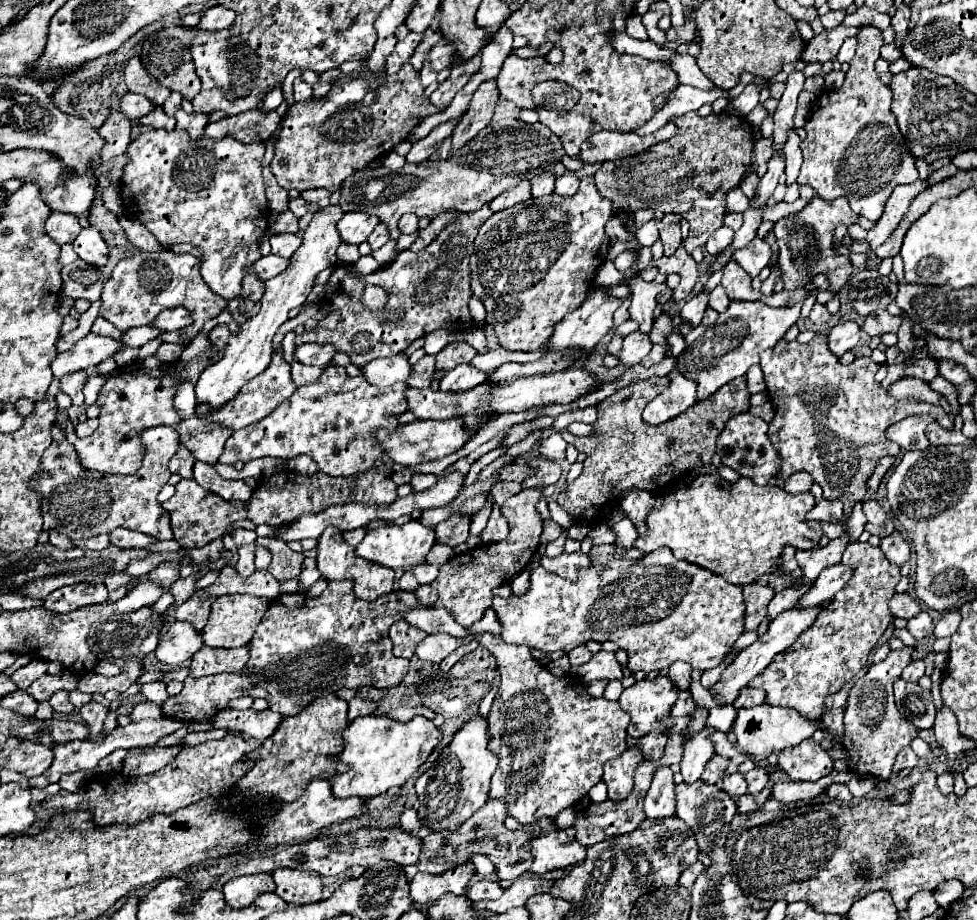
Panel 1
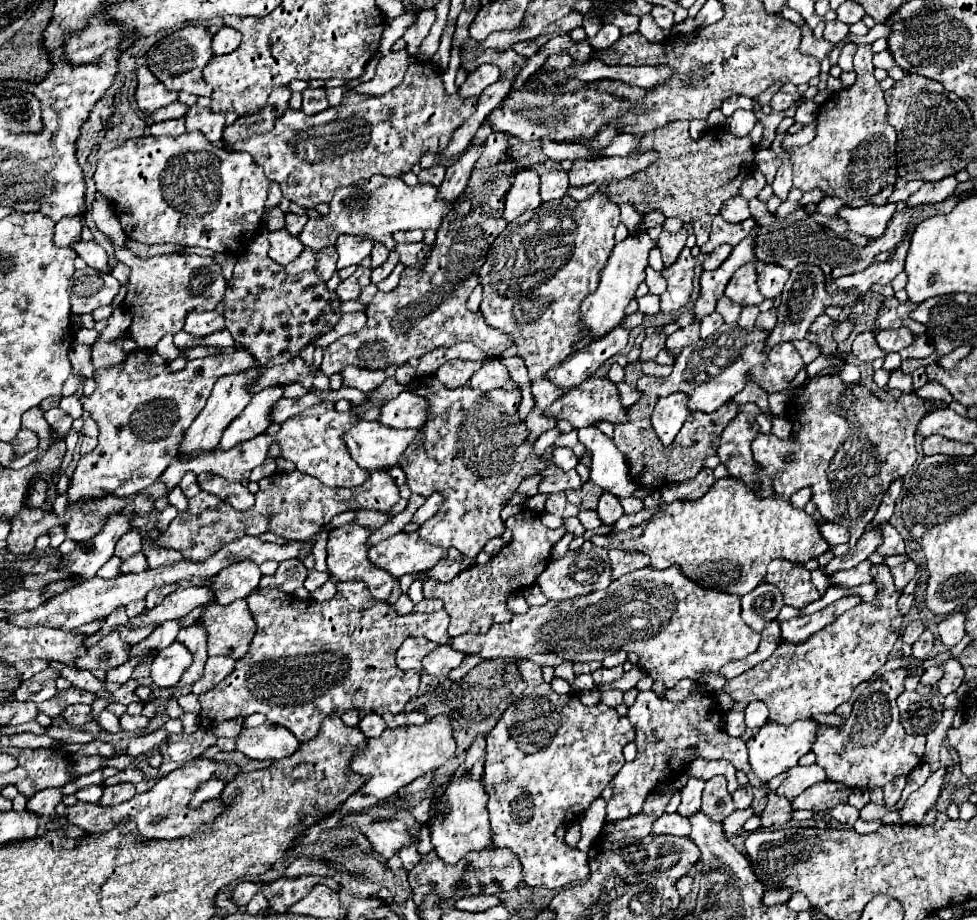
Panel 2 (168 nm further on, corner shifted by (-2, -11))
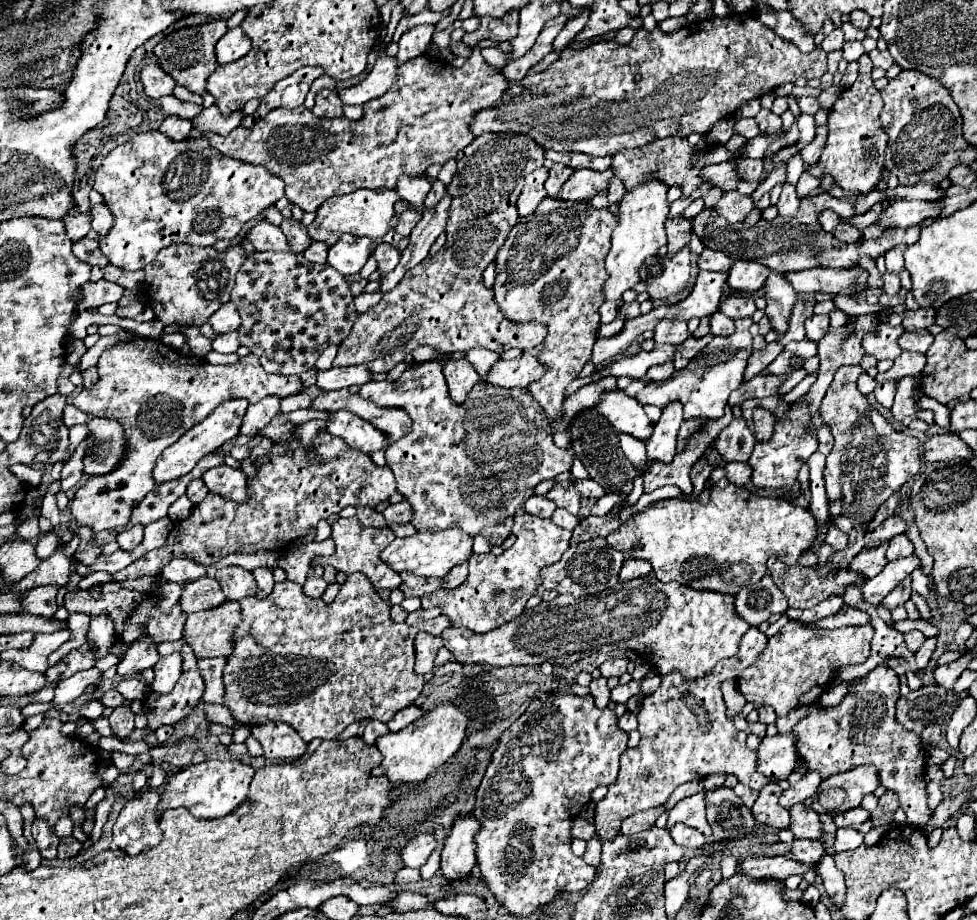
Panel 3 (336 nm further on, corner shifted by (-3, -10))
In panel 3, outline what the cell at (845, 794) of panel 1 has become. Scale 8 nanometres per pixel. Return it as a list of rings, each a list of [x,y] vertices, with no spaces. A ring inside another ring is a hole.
[[[855,807],[851,811],[845,811],[833,817],[837,827],[853,827],[853,829],[857,829],[865,819],[869,819],[869,811],[865,811],[863,807]]]

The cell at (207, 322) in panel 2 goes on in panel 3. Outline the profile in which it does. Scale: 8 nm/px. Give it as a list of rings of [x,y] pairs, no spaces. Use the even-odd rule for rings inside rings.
[[[225,303],[219,311],[209,317],[209,325],[215,333],[231,333],[239,327],[239,313],[235,311],[233,303]]]

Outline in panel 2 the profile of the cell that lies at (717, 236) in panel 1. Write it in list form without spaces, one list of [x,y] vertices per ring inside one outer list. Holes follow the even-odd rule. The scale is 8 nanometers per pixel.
[[[722,244],[722,246],[716,246],[710,254],[704,256],[704,262],[702,262],[702,268],[704,270],[716,270],[732,252],[732,246],[728,244]]]

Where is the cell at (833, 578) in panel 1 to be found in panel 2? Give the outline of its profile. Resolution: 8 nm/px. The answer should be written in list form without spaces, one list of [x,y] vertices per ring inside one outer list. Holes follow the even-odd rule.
[[[864,560],[860,566],[852,568],[852,570],[838,570],[836,574],[832,574],[830,582],[838,588],[854,588],[854,586],[860,586],[864,582],[870,582],[872,576],[870,576],[870,568],[872,568],[872,562],[870,560]]]

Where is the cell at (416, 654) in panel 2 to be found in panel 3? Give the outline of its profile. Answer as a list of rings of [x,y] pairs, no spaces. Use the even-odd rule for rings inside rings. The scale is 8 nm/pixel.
[[[419,633],[415,637],[415,671],[419,675],[425,675],[433,669],[433,659],[437,651],[443,647],[441,637],[433,637],[429,633]]]

